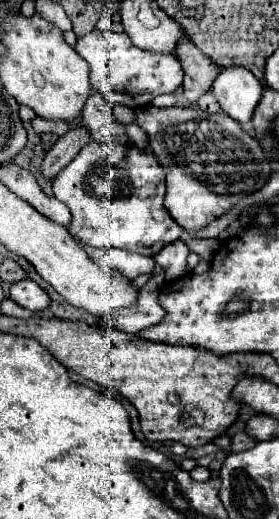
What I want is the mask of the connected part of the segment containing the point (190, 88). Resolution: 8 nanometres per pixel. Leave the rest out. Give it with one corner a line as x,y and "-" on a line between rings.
183,40
181,48
177,48
179,54
179,62
183,64
185,70
185,80
183,80
183,90
185,90
185,98
191,104
197,104
197,100
209,92
213,80
217,78
217,74
221,72
221,68
217,64
211,62
209,56
205,56
199,48
195,48
193,42

